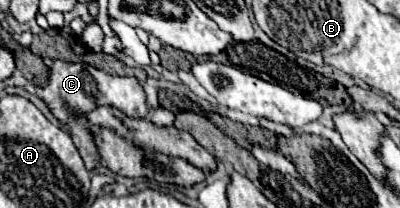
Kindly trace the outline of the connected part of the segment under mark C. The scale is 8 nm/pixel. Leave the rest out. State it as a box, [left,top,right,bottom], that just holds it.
[37,61,147,171]

